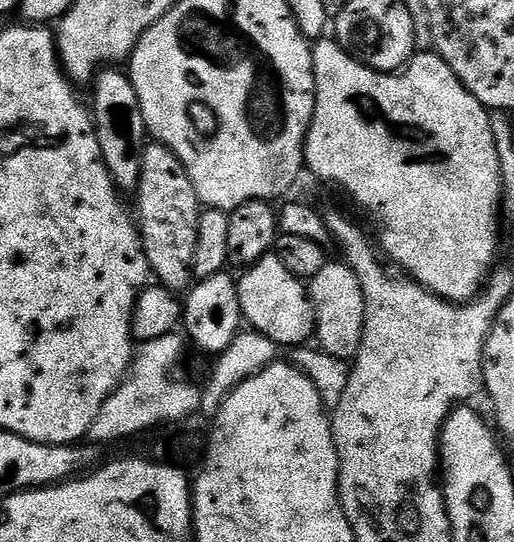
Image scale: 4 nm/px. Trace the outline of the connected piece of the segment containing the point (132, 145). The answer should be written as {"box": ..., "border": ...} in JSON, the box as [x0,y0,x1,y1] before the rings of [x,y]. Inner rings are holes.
{"box":[90,68,150,192],"border":[[[108,68],[103,71],[91,83],[92,102],[90,98],[90,109],[92,117],[96,123],[96,139],[98,148],[102,148],[102,160],[114,180],[117,190],[121,192],[134,192],[140,187],[140,177],[142,176],[142,156],[144,147],[149,141],[150,135],[146,128],[146,120],[142,116],[142,108],[138,104],[138,92],[134,92],[134,84],[127,73],[124,74],[120,68]]]}

